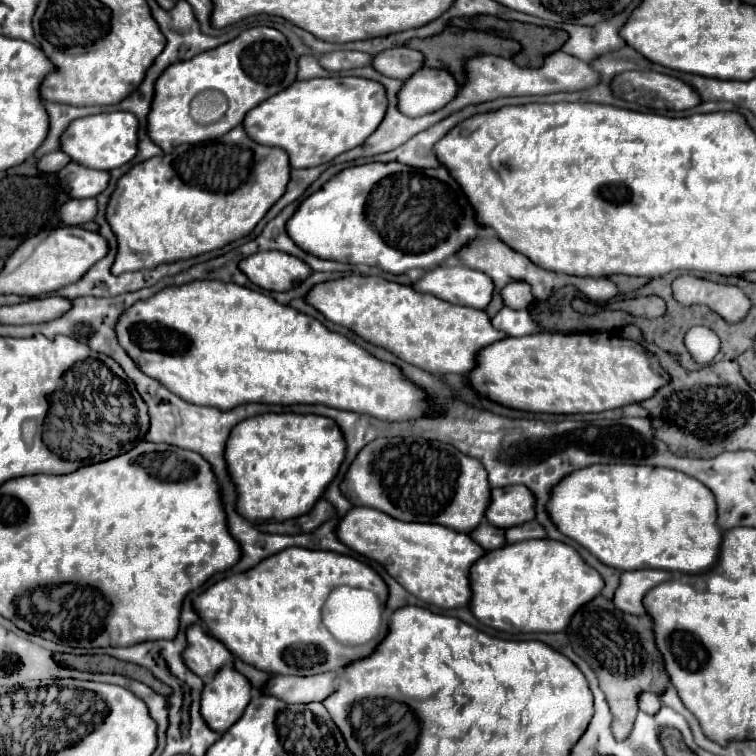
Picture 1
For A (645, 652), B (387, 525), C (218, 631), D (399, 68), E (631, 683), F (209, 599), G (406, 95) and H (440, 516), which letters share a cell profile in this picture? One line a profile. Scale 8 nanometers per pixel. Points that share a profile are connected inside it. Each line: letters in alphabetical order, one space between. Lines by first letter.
A E
B
C F
D
G
H

